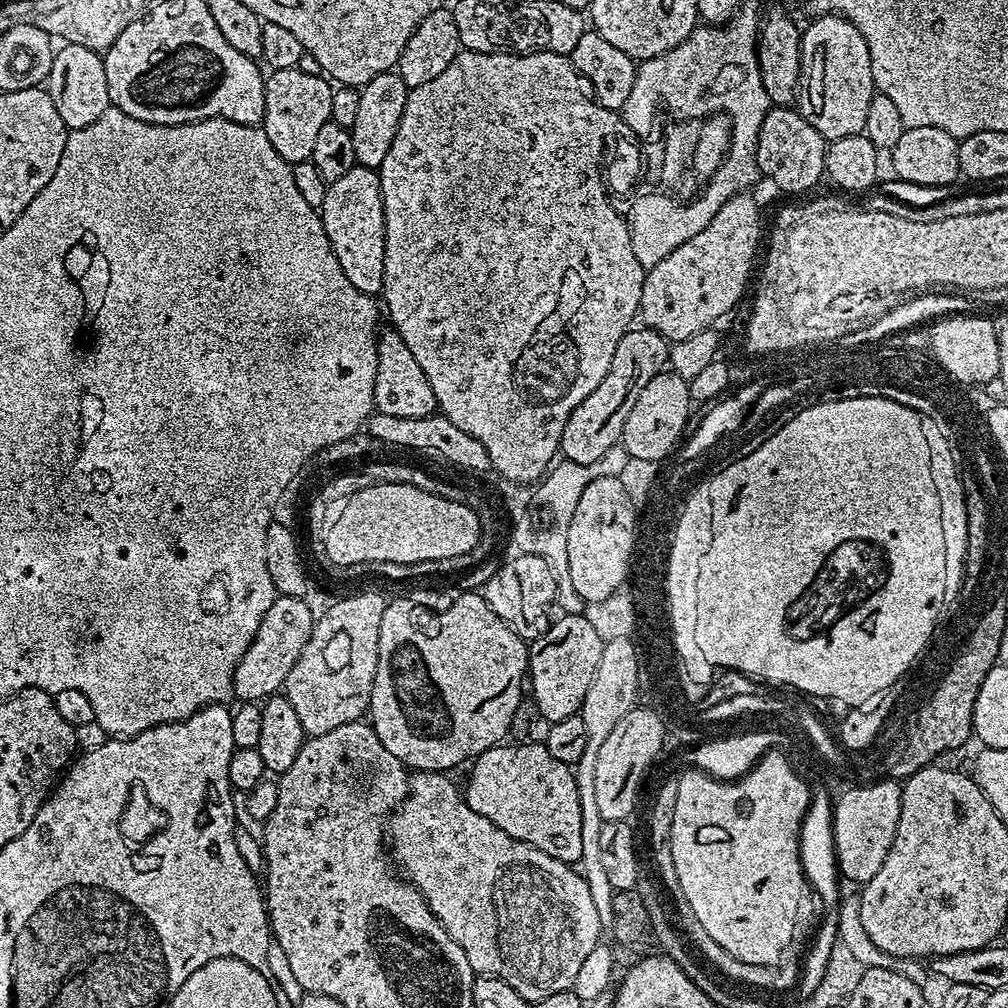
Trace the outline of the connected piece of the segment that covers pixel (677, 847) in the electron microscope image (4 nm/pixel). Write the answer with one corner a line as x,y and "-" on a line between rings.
769,750
756,761
749,772
734,780
717,780
707,772
699,770
687,770
675,777
678,782
678,802
674,802
674,826
672,827
672,853
674,854
674,870
676,871
676,883
678,892
684,895
683,903
702,922
702,930
722,946
734,958
751,964
766,964
769,966
779,965
783,958
792,935
796,932
796,911
800,908
800,899
806,892
804,871
800,865
800,827
808,813
810,803
810,791
804,785
805,777
795,771
785,753
780,750

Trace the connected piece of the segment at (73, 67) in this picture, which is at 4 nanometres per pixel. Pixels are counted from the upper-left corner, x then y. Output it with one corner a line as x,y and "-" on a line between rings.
65,43
61,47
55,49
50,74
46,81
50,102
54,102
62,122
68,129
90,126
90,122
102,118
102,114
112,102
110,90
106,86
103,55
82,45

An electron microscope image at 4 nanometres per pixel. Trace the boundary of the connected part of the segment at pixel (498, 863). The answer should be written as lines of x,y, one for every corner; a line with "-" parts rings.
416,772
409,779
406,799
386,824
391,859
395,863
396,860
400,863
401,870
399,869
399,871
403,873
409,884
413,884
420,891
422,898
438,918
438,922
442,922
446,934
450,934
450,938
454,938
454,942
458,942
458,946
462,946
462,950
466,950
466,958
470,958
470,966
476,976
498,978
502,982
506,982
506,986
514,986
514,990
518,990
518,994
522,994
522,998
529,1002
550,998
550,994
569,991
573,987
578,970
582,967
582,962
590,955
590,950
594,950
594,946
601,943
602,940
597,907
594,906
593,896
590,895
590,889
584,878
573,865
564,864
558,858
543,852
537,845
527,844
518,838
510,838
510,834
506,834
506,830
494,826
494,822
490,822
490,818
472,810
464,798
463,791
459,787
456,789
447,780
448,778
443,772

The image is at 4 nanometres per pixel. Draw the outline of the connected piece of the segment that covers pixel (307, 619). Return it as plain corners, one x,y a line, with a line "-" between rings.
277,595
270,610
266,610
258,634
234,670
232,691
237,701
263,702
283,689
290,670
294,670
294,662
298,662
298,654
302,654
302,646
306,646
312,633
314,611
308,602
298,596

